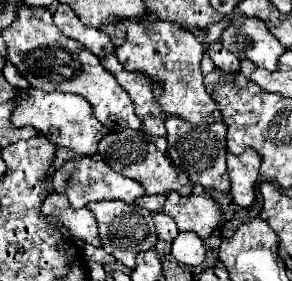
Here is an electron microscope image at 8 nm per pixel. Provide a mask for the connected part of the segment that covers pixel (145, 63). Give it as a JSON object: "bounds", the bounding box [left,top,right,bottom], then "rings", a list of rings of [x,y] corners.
{"bounds":[115,20,223,124],"rings":[[[131,20],[127,24],[127,40],[115,50],[115,54],[123,68],[127,68],[129,72],[135,70],[151,76],[155,100],[159,102],[163,112],[167,112],[167,116],[177,116],[191,124],[223,122],[215,100],[211,100],[203,86],[203,74],[199,68],[203,44],[191,32],[185,32],[171,22],[159,22],[155,24],[155,30],[149,32],[143,28],[143,24]]]}

